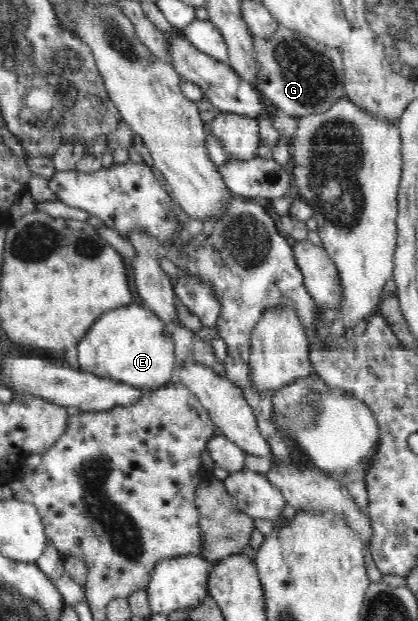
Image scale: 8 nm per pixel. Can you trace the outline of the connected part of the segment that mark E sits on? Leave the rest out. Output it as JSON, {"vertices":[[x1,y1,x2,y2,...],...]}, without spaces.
{"vertices":[[129,304,104,312,76,344,76,367,115,382,140,389,157,389,174,379,176,360,171,330,143,305]]}

